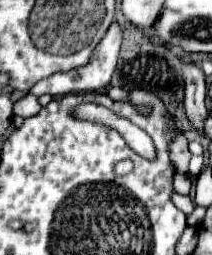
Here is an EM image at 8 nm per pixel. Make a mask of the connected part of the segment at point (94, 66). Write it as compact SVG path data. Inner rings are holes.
M113 23L105 37L99 41L95 47L91 59L87 65L71 69L69 73L55 73L49 79L39 81L31 93L33 95L65 95L65 93L81 93L81 91L103 91L117 65L119 57L119 47L121 47L121 27Z

